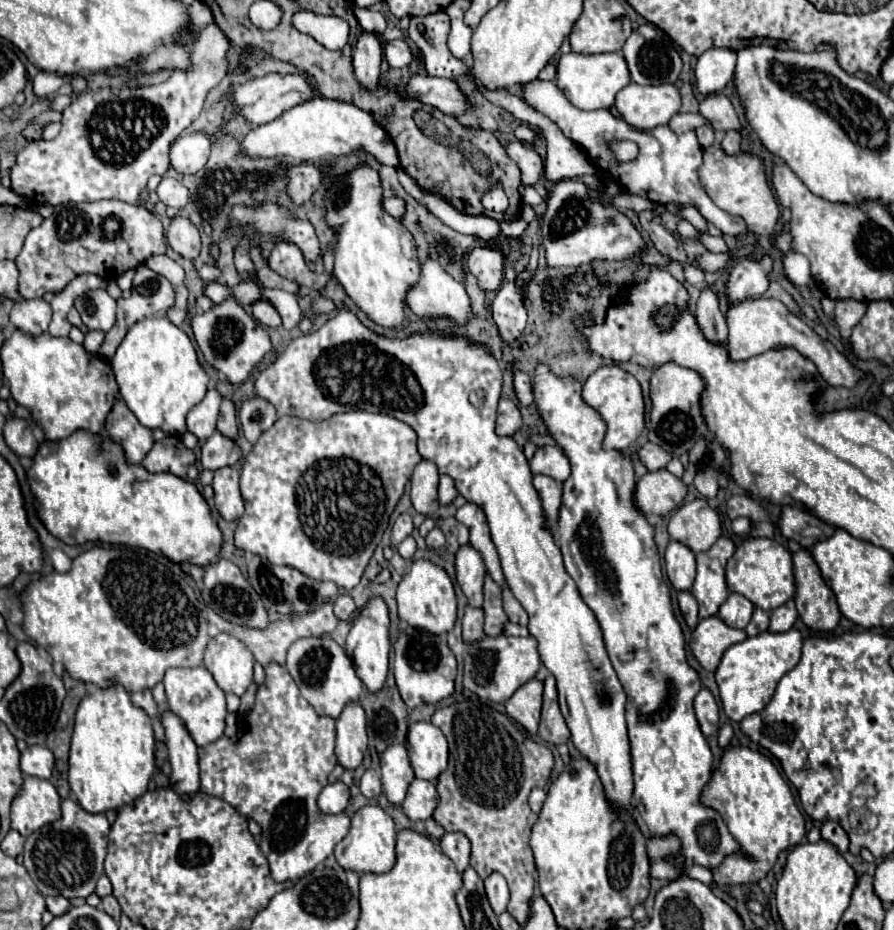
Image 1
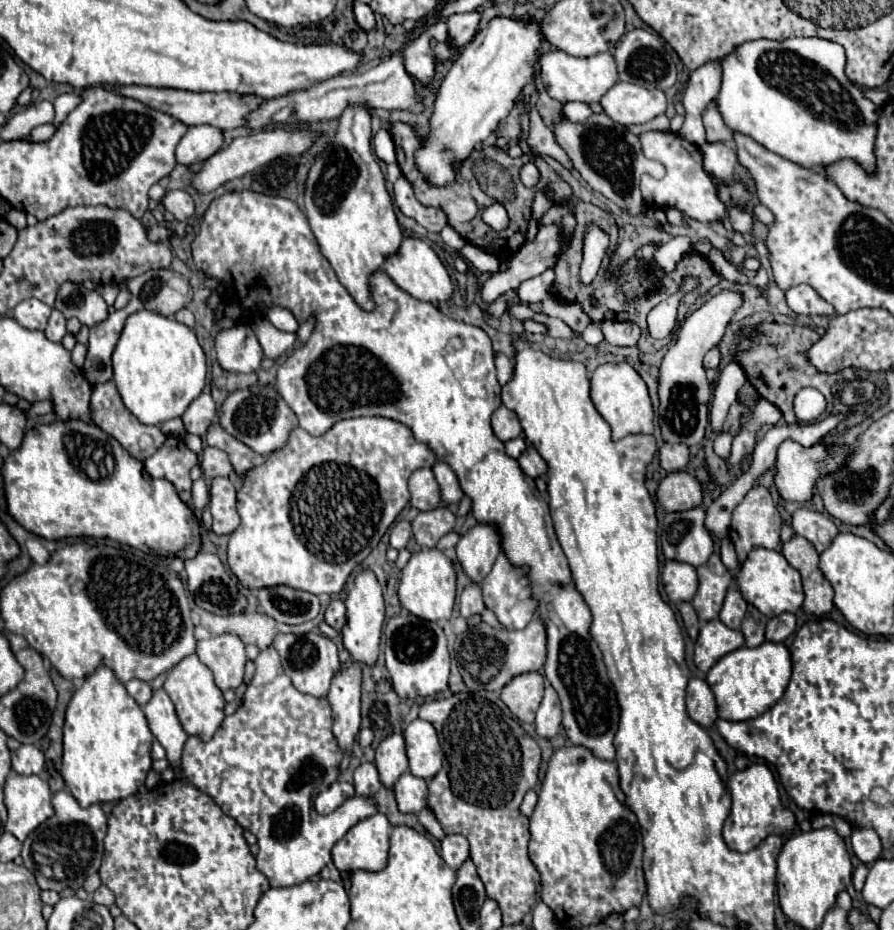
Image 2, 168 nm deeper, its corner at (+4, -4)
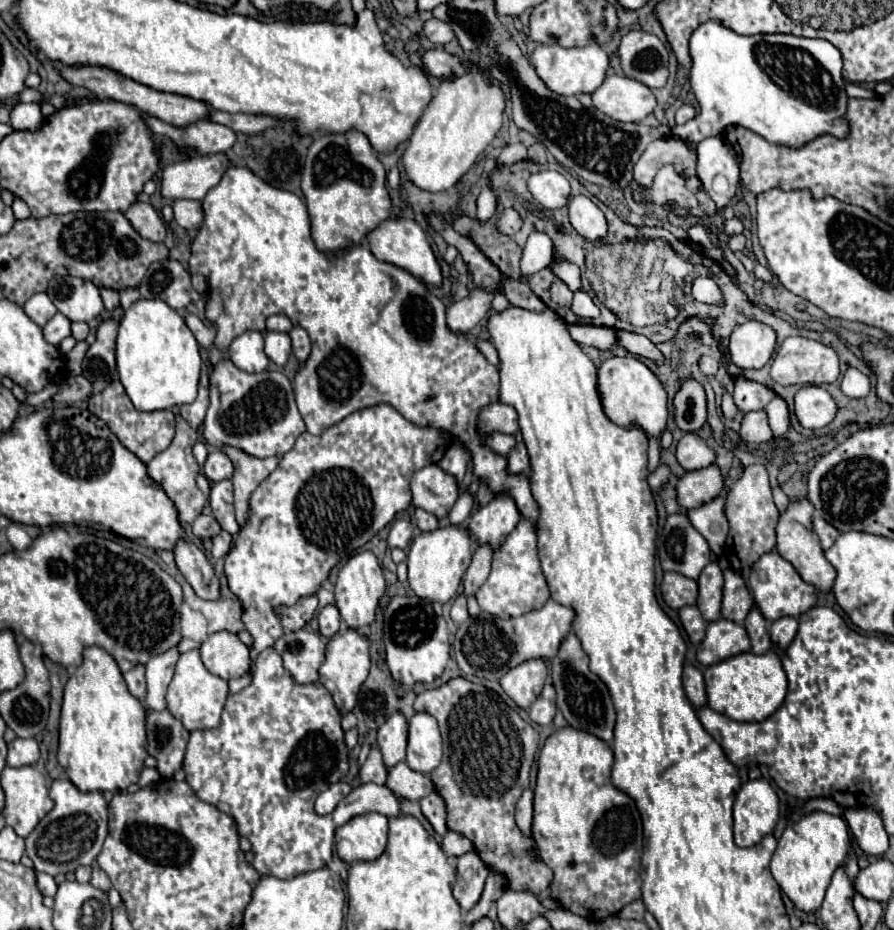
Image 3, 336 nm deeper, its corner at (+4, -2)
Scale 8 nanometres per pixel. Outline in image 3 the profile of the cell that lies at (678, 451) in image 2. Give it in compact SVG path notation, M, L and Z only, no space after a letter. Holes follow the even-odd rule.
M687 433L679 439L675 457L685 471L709 467L715 461L713 449L703 439L699 439L695 433Z

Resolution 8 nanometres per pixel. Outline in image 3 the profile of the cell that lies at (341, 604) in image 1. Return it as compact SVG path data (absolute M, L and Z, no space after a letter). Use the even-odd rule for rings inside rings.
M335 605L323 607L317 619L319 619L319 633L323 637L331 639L333 635L339 633L339 629L341 629L341 615L339 615L339 609Z

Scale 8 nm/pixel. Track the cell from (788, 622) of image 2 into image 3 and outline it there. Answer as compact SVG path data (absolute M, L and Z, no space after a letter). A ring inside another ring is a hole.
M781 617L781 619L771 623L769 633L771 633L771 641L777 647L785 649L793 641L793 637L797 633L797 619L795 617Z

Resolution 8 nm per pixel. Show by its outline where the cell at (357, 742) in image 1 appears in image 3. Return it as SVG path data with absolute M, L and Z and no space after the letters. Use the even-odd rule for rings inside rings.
M347 629L345 633L335 635L333 639L327 641L325 663L321 665L319 683L333 695L333 701L335 701L337 709L341 711L341 715L347 715L353 711L357 693L359 693L363 681L367 679L367 673L369 673L369 643L359 631Z

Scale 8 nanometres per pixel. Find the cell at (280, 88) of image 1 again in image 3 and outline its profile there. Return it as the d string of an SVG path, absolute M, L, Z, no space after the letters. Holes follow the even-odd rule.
M55 63L55 67L61 71L61 75L79 87L89 89L91 93L95 93L99 99L115 99L115 101L123 101L123 103L131 103L135 105L139 111L145 111L151 117L157 117L165 123L171 125L191 125L199 119L207 119L211 113L211 107L205 101L197 101L191 97L183 97L177 93L163 93L163 91L155 91L147 85L141 85L133 79L127 79L111 69L103 69L103 67L63 67L59 63Z

